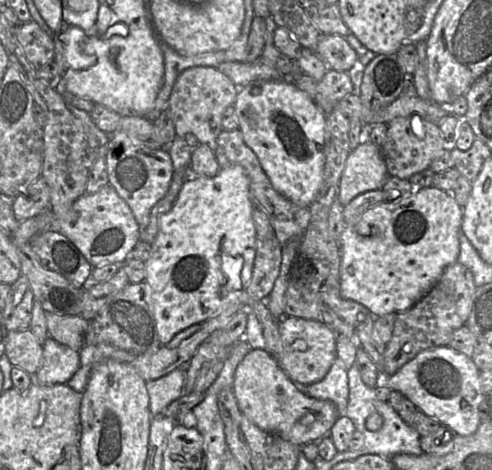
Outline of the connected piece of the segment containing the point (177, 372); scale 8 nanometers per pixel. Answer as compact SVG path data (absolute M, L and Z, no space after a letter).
M176 368L158 379L146 382L151 417L162 414L171 402L180 398L184 381L185 371Z

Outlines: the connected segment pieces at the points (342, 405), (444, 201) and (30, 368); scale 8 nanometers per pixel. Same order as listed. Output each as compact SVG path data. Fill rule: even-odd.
M338 356L322 380L309 385L298 382L294 384L309 397L333 402L340 415L345 413L349 397L348 369Z
M433 186L415 187L409 195L367 209L361 219L369 220L375 232L363 235L358 232L359 225L346 226L342 232L340 293L345 299L364 305L374 317L410 309L437 283L444 270L458 260L463 208L444 190Z
M30 329L9 331L5 354L12 366L19 367L29 375L35 375L40 369L43 346Z

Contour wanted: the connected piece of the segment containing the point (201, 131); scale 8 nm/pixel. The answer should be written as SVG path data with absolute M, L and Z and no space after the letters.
M195 66L185 69L173 86L167 107L175 124L176 135L185 137L187 133L193 133L200 143L206 144L215 153L217 138L223 130L223 113L228 106L234 105L237 94L233 81L215 67Z

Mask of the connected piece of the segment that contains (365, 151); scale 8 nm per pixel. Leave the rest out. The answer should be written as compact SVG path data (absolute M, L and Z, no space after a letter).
M371 140L360 143L348 155L337 197L345 206L359 194L381 189L388 176L381 147Z

